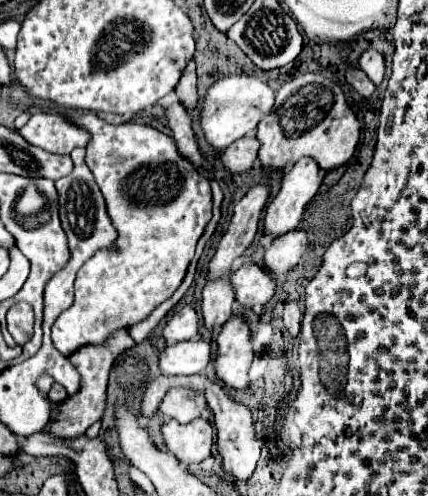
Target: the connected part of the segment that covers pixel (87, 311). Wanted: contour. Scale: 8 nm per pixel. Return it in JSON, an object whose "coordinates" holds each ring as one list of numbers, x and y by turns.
{"coordinates":[[60,113,60,115,64,115,66,119,70,119,72,123,78,123,78,127,82,127,84,131,90,133,90,143,86,145,86,165,88,165,88,169,94,173,94,179,96,179,96,183,100,185,100,189,102,189,102,193,104,193,106,207,108,207,108,215,110,215,110,219,112,219,112,223,114,223,114,227,116,227,116,231,118,231,118,241,116,241,116,247,114,247,114,249,110,249,110,251,106,251,106,249,104,249,104,251,98,251,92,259,88,259,88,261,80,267,78,277,76,277,76,297,74,297,74,303,72,303,70,309,66,309,66,311,56,319,56,323,54,323,54,327,52,327,52,341,54,341,56,349,58,349,60,353,64,353,64,355,72,355,74,351,78,351,78,349,84,347,84,345,102,345,102,343,106,343,106,339,110,339,110,335,112,335,114,331,128,329,128,327,132,327,132,325,144,321,160,303,164,303,166,299,170,299,170,297,174,295,174,291,176,291,176,289,180,287,180,283,184,281,184,275,186,275,188,265,190,265,190,261,192,261,192,257,194,257,194,251,196,251,196,243,198,243,198,239,202,237,204,227,206,227,208,221,212,219,212,191,210,191,210,181,208,181,204,175,200,175,190,161,182,159,182,155,178,153,178,147,176,147,174,139,172,139,168,133,158,131,158,129,154,129,154,127,150,127,150,125,140,125,140,123,112,125,112,123,106,123,104,119,96,117,94,113,82,113,82,115,78,115,78,113]]}

